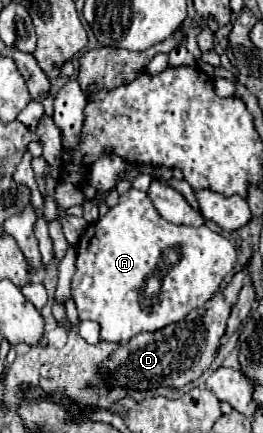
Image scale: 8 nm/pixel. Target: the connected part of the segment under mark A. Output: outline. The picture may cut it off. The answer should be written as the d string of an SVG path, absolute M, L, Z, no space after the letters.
M128 190L120 196L118 204L114 208L110 208L106 212L104 218L100 218L96 224L90 226L90 230L84 232L84 236L78 240L78 256L76 256L76 274L72 278L72 298L76 302L76 308L78 308L78 316L80 320L96 320L100 326L102 326L102 332L100 332L100 340L108 340L108 342L118 342L118 344L126 344L132 336L140 334L140 332L156 332L172 322L180 322L190 310L196 310L200 308L222 284L224 276L234 268L236 264L236 248L230 244L228 238L224 238L222 234L210 230L206 224L204 226L178 226L178 224L172 224L168 220L164 220L158 210L154 208L150 196L146 192L140 192L140 190Z

